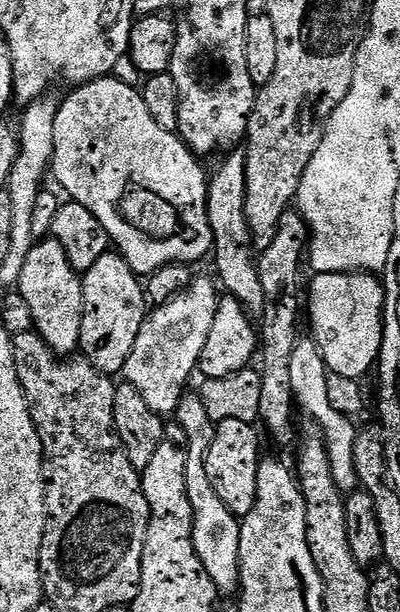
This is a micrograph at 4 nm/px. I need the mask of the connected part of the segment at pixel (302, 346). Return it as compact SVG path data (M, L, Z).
M313 338L299 339L296 350L292 354L292 390L294 398L299 409L302 408L319 424L320 435L326 441L326 449L330 451L330 469L333 472L333 480L338 484L339 491L349 494L359 487L358 475L355 472L355 446L359 429L354 428L355 421L351 417L340 414L340 410L335 410L332 406L332 398L330 397L330 377L331 373L326 366L326 359L322 357L318 351L318 343Z

